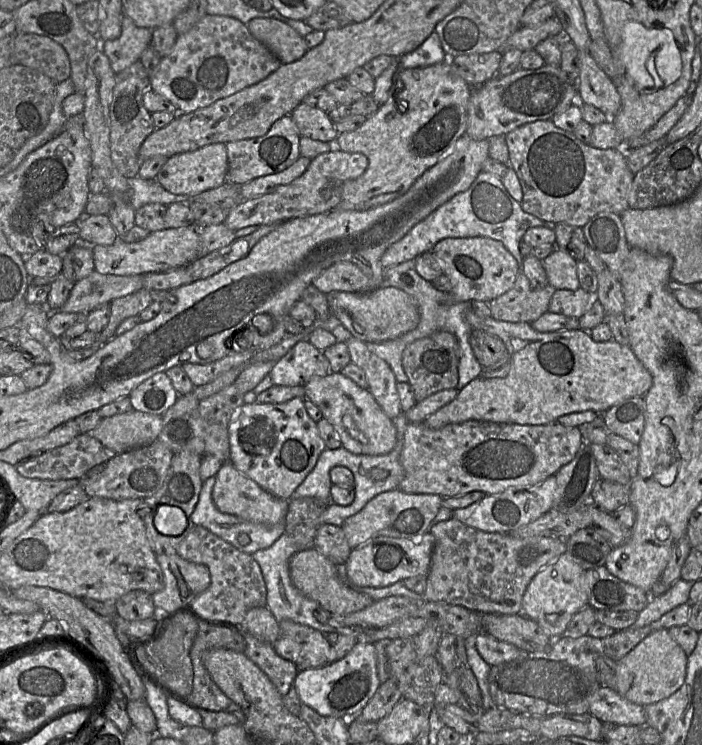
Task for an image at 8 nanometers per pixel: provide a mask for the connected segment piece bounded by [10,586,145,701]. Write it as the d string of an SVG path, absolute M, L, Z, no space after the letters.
M21 586L10 591L17 599L31 601L37 604L41 609L40 611L47 615L47 618L53 618L64 623L67 627L66 633L80 641L95 654L102 657L113 676L115 685L118 686L127 701L145 699L143 677L133 668L125 649L122 647L115 634L110 619L104 619L93 610L89 609L81 599L51 588Z

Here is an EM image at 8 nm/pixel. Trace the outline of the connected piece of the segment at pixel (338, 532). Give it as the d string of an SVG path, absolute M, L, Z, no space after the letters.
M333 524L319 526L314 548L335 565L345 564L352 550L342 527Z

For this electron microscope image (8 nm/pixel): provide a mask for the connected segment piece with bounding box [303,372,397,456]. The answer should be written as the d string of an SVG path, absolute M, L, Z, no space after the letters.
M340 372L314 377L303 385L305 399L309 399L332 425L342 447L356 455L385 455L396 444L396 427L376 402L371 392L358 386Z

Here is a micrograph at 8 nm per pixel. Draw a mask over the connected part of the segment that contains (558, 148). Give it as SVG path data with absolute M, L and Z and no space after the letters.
M552 120L524 124L505 135L509 150L509 167L516 172L523 191L522 209L546 222L583 227L602 212L621 215L630 209L628 194L635 174L629 169L622 149L599 149L585 144L573 134L555 126Z

